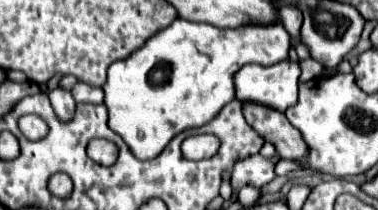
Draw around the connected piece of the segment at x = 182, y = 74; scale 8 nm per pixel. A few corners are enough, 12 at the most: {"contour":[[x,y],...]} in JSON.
{"contour":[[175,19],[115,61],[109,127],[141,159],[287,59],[281,21]]}

